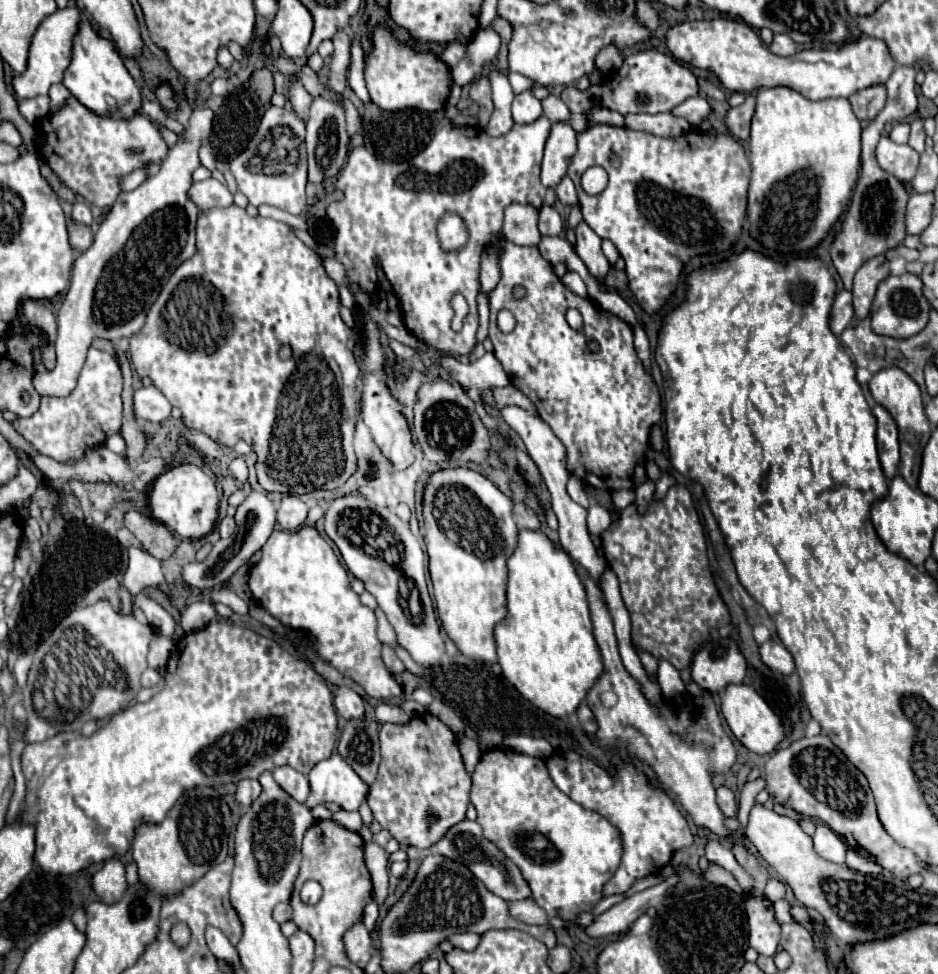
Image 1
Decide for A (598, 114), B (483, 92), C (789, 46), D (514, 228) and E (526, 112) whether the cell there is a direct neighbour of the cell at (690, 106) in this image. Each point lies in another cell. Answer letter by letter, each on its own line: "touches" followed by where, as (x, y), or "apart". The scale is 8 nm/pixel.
A: apart
B: apart
C: apart
D: apart
E: apart

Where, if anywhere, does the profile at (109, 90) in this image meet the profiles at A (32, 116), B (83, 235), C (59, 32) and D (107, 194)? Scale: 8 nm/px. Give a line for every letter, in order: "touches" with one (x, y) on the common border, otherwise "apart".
A: apart
B: apart
C: touches (71, 50)
D: touches (102, 115)

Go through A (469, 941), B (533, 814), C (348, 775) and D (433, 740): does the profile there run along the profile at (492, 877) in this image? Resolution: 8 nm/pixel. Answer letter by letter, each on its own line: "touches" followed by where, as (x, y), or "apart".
A: apart
B: touches (506, 857)
C: apart
D: touches (446, 832)

